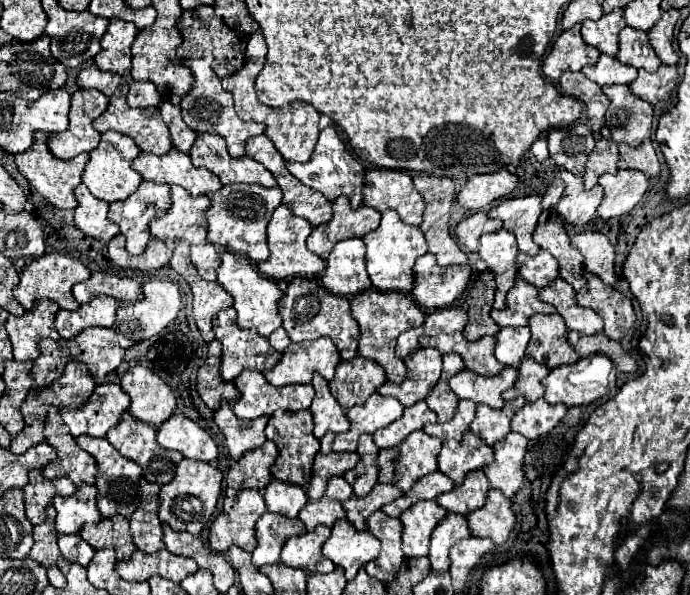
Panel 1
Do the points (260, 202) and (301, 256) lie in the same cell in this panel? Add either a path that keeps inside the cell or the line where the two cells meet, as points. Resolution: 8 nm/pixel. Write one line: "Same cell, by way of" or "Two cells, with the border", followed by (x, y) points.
Two cells, with the border (256, 264), (270, 257), (268, 224), (274, 210), (281, 203)

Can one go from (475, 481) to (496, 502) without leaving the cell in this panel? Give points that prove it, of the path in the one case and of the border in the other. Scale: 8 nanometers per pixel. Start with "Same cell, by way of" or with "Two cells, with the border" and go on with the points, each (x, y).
Two cells, with the border (466, 516), (470, 512), (479, 510), (484, 506), (488, 490), (491, 488)

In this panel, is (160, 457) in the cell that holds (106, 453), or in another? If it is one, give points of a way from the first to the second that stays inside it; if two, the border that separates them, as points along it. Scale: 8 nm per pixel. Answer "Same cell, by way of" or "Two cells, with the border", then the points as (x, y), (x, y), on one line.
Two cells, with the border (106, 437), (106, 440), (109, 440), (110, 444), (117, 448), (122, 456), (129, 458), (140, 466), (143, 477)

